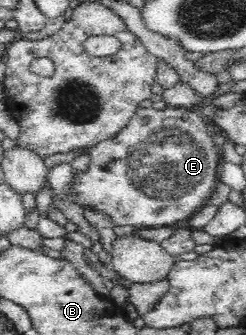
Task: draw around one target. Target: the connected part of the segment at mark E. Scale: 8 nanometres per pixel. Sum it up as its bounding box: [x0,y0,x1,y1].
[71,107,220,228]

